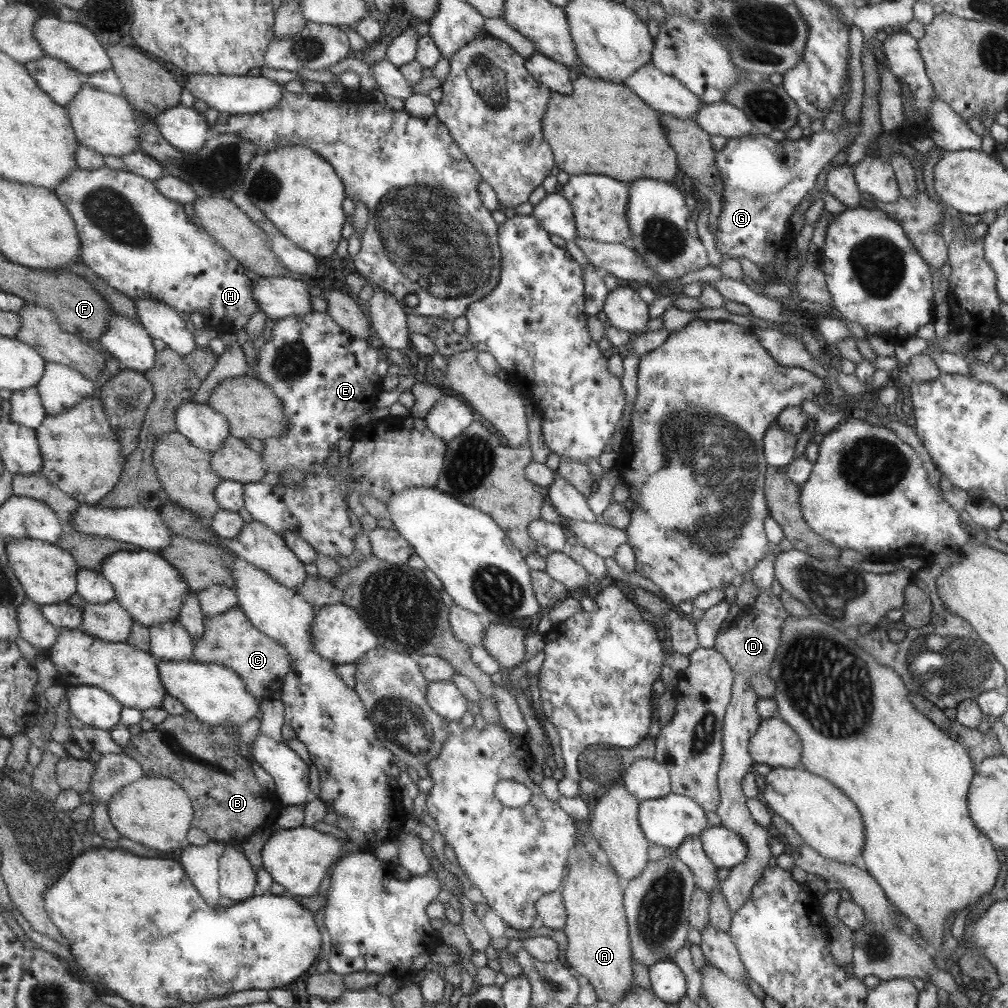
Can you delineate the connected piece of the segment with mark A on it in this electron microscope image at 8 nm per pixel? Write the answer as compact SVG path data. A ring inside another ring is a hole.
M571 860L568 875L565 876L565 880L562 880L559 891L566 916L562 931L566 937L565 960L568 968L576 977L587 979L587 983L593 986L597 1001L608 1002L610 1005L621 1001L631 989L633 978L631 978L632 950L629 950L630 937L624 915L623 884L620 878L615 875L609 864L602 865L596 861L581 863Z

